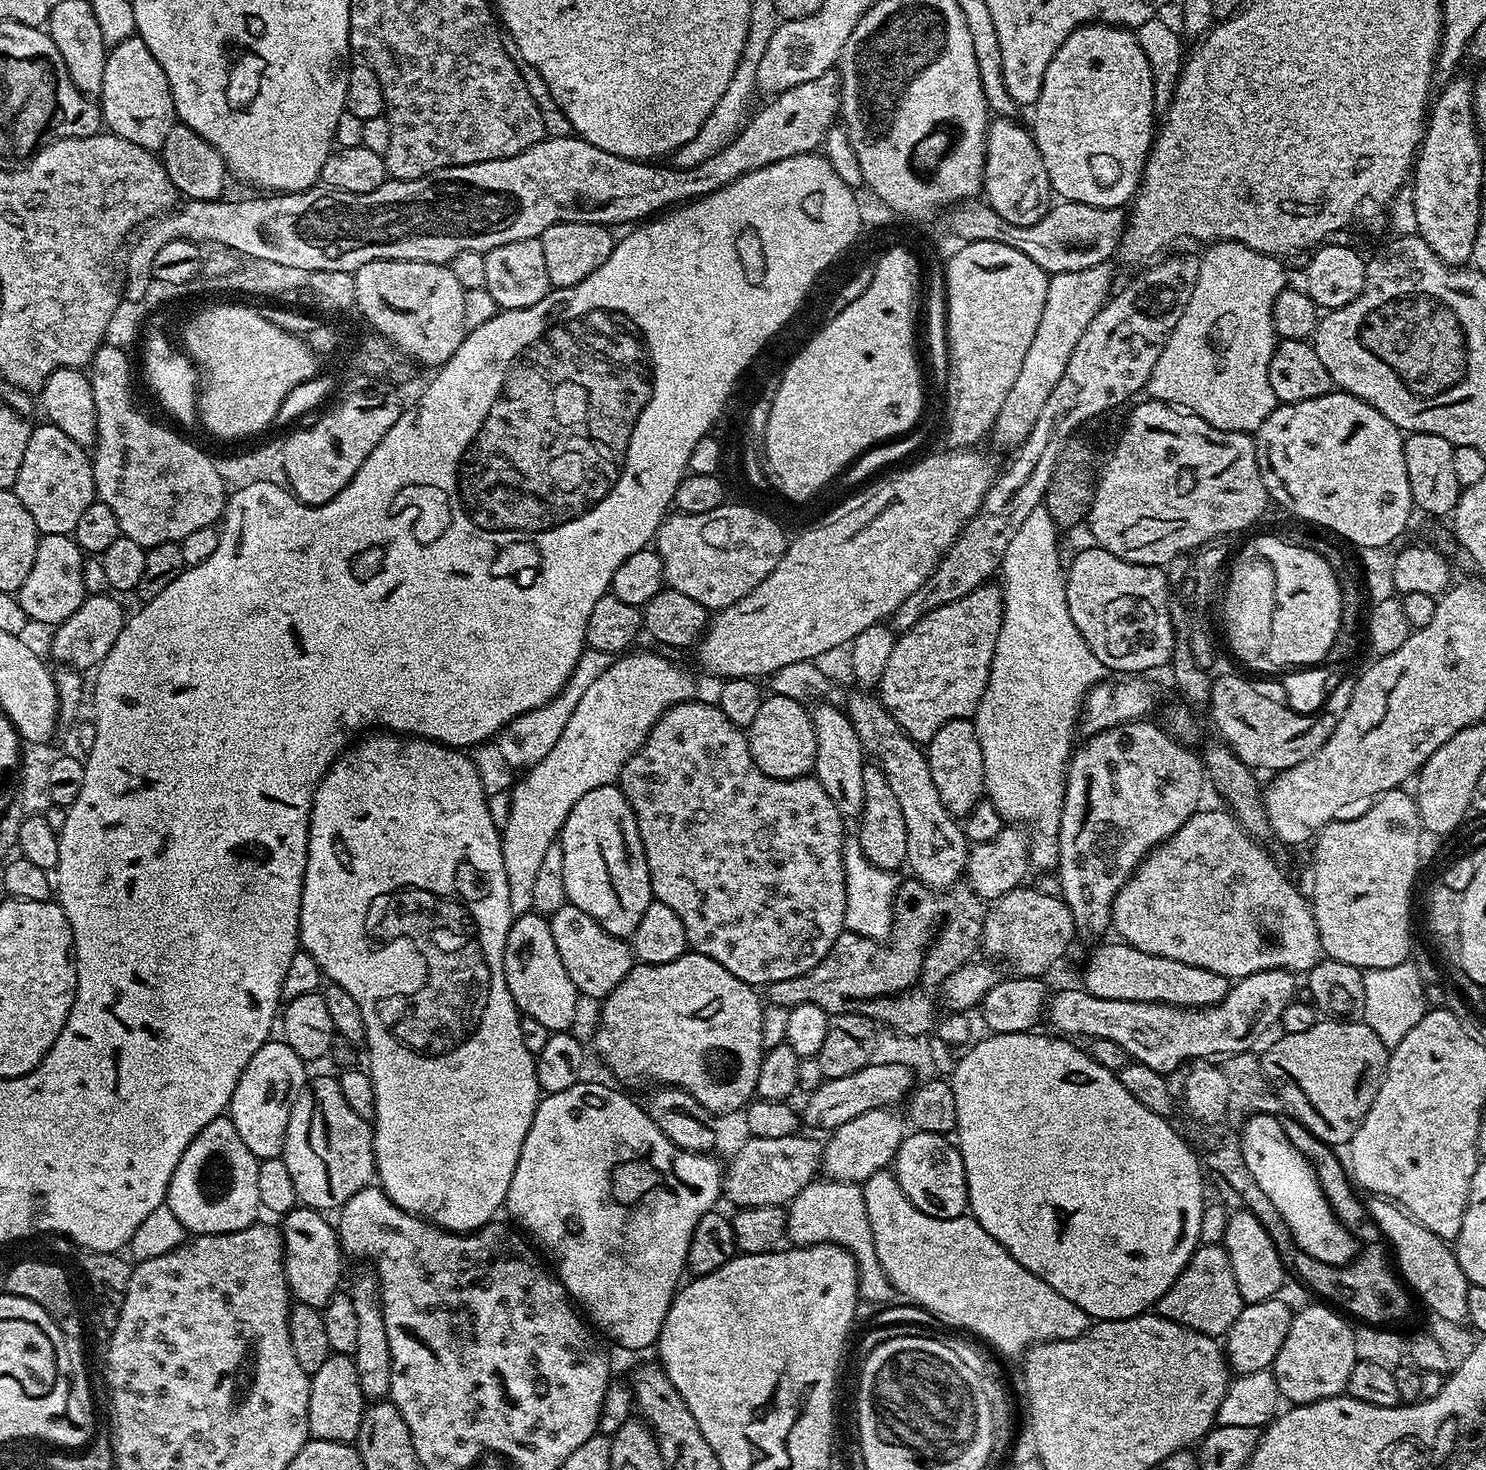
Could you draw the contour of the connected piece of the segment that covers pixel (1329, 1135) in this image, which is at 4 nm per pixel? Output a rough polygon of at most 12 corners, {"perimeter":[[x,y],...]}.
{"perimeter":[[1320,1018],[1259,1053],[1310,1134],[1347,1145],[1388,1074],[1356,1018]]}

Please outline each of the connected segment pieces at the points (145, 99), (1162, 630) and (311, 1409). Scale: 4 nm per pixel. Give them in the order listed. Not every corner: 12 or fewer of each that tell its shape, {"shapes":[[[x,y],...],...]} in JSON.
{"shapes":[[[132,35],[108,48],[107,131],[156,152],[177,124],[170,82]],[[1099,546],[1066,606],[1106,670],[1148,674],[1178,639],[1163,567]],[[355,1359],[310,1376],[308,1435],[352,1444],[366,1397]]]}

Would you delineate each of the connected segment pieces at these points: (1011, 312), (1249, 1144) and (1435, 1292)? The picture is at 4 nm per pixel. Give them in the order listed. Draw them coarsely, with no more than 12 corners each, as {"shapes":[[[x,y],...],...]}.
{"shapes":[[[970,241],[946,262],[948,440],[992,431],[1049,275]],[[1279,1115],[1249,1116],[1240,1159],[1299,1251],[1348,1265],[1356,1240]],[[1396,1201],[1367,1215],[1427,1309],[1465,1323],[1470,1283],[1455,1249]]]}

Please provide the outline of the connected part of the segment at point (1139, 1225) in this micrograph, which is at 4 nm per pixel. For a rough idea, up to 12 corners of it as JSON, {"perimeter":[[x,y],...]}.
{"perimeter":[[1079,1043],[955,1061],[970,1215],[1093,1321],[1200,1244],[1201,1157]]}

